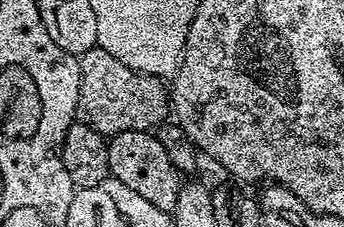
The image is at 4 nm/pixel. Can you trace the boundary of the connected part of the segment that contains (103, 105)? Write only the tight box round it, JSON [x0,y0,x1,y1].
[76,47,170,139]

